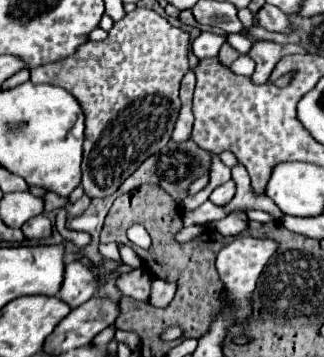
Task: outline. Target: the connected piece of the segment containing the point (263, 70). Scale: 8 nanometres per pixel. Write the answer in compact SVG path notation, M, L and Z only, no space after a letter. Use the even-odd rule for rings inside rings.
M258 42L256 46L252 46L252 50L248 54L256 62L252 82L254 84L266 84L276 62L286 54L306 54L306 50L302 46L296 46L296 44L280 46L280 44L272 44L272 42Z

